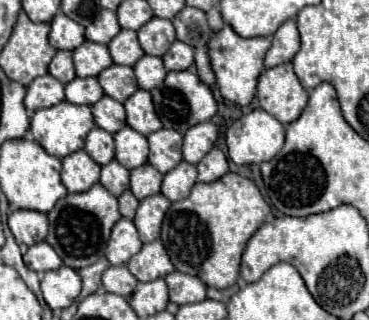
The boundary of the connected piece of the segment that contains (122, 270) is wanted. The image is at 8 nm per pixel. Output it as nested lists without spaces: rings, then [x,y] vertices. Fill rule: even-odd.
[[[110,266],[102,274],[102,284],[108,292],[128,298],[130,292],[134,290],[134,286],[138,284],[138,280],[130,274],[130,270],[126,266]]]

